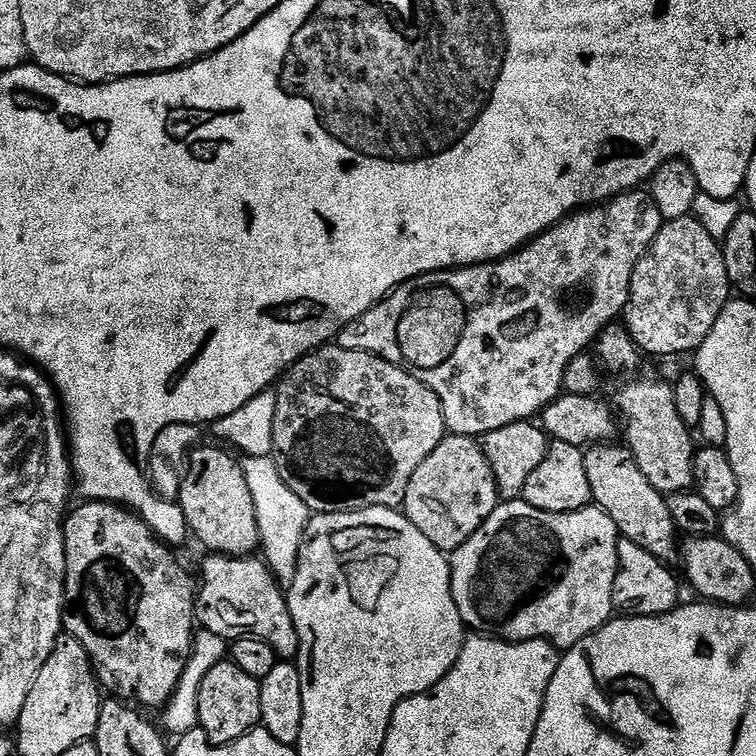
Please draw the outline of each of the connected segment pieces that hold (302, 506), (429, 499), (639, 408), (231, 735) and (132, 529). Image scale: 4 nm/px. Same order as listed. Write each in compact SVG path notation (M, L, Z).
M245 455L240 460L240 468L246 474L246 482L250 486L250 498L254 498L263 559L273 570L295 569L300 544L304 541L304 531L308 529L310 519L306 502L302 502L302 498L298 498L298 494L294 494L294 490L290 490L286 482L282 482L282 474L278 474L278 466L271 455L264 457Z
M445 435L444 441L414 470L414 478L410 478L410 486L406 490L406 498L402 505L402 511L408 517L410 523L418 526L434 546L438 546L441 552L451 554L455 552L462 542L466 542L479 530L482 522L494 514L497 504L501 503L500 491L494 478L494 470L490 470L490 462L486 462L486 454L483 447L473 437Z
M656 376L632 380L621 386L614 408L622 421L622 436L628 439L626 447L636 459L638 470L646 474L650 486L665 494L689 491L694 484L694 458L698 448L692 445L693 433L674 406L672 384Z
M231 662L214 666L202 681L202 690L198 690L199 728L214 745L230 745L235 740L244 740L247 732L260 724L261 710L260 681L250 678L250 674L238 670L238 666Z
M84 502L81 505L81 508L73 507L64 522L66 574L63 631L82 642L105 693L144 710L163 709L176 689L178 678L182 678L182 670L186 670L186 662L192 653L197 585L176 561L172 553L175 551L157 540L135 512L107 502Z

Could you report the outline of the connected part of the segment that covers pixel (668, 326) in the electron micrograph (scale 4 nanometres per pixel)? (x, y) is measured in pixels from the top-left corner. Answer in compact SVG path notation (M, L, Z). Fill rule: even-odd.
M690 215L661 223L652 247L636 264L622 320L641 353L695 353L728 305L730 285L721 241L717 237L715 240L707 226L696 219Z

